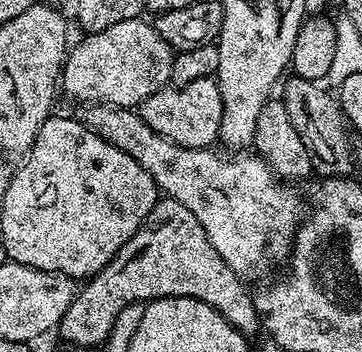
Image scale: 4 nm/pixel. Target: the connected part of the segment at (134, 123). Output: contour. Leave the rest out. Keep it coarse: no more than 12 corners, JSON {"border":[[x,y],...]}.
{"border":[[140,111],[81,123],[199,218],[242,278],[290,259],[301,200],[260,156],[179,146]]}

